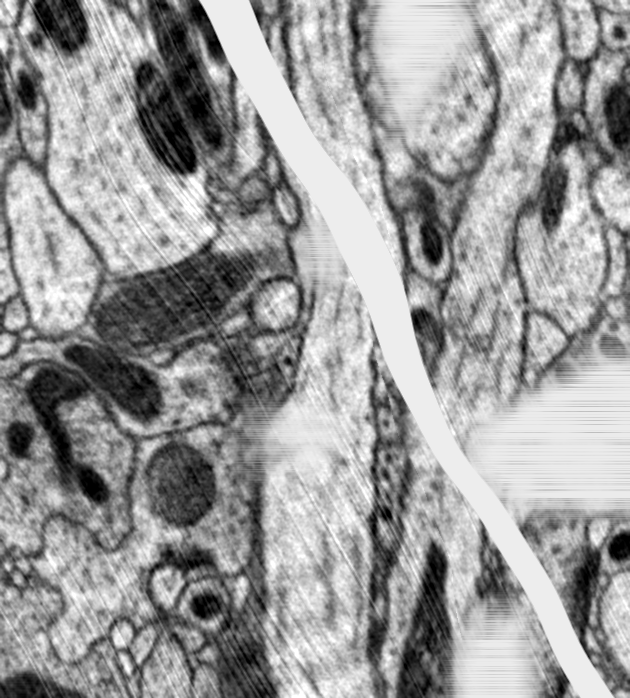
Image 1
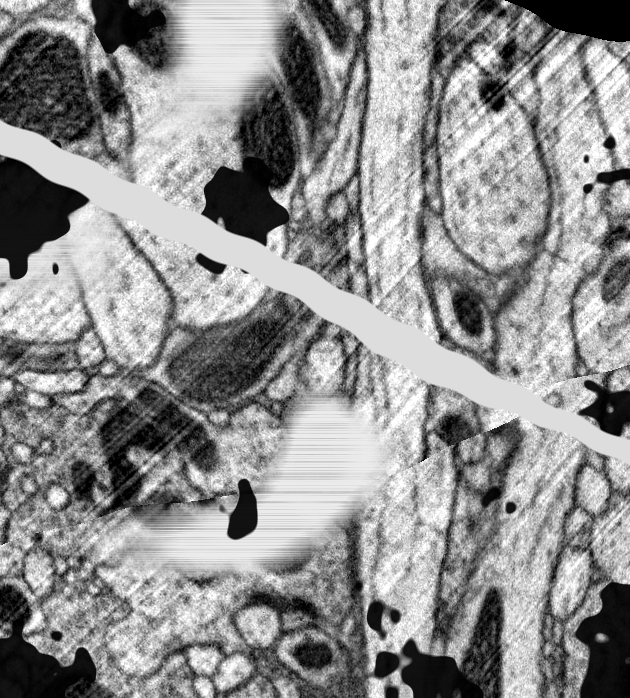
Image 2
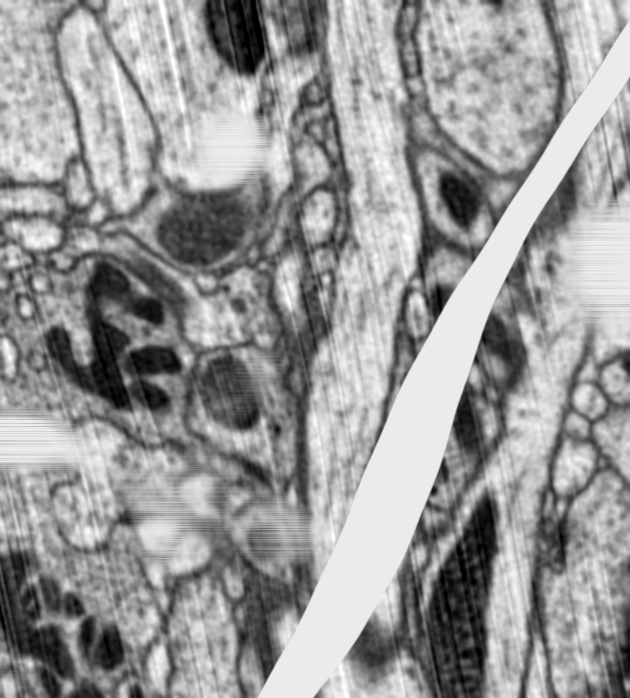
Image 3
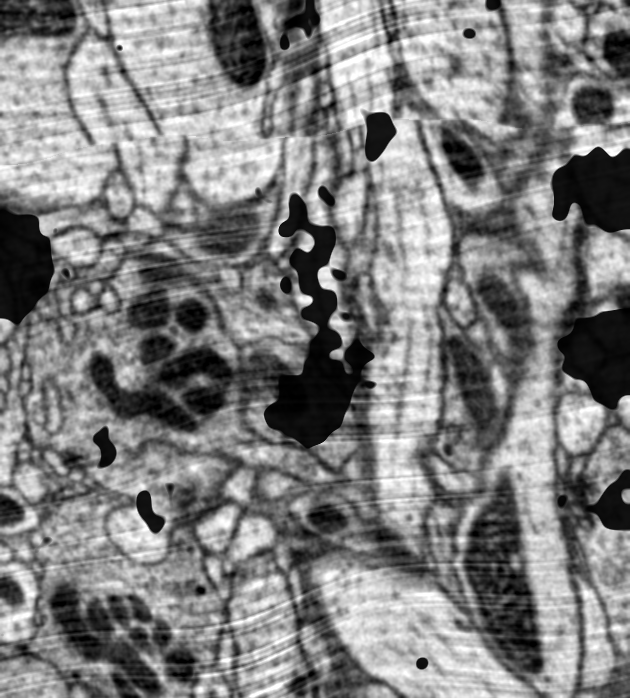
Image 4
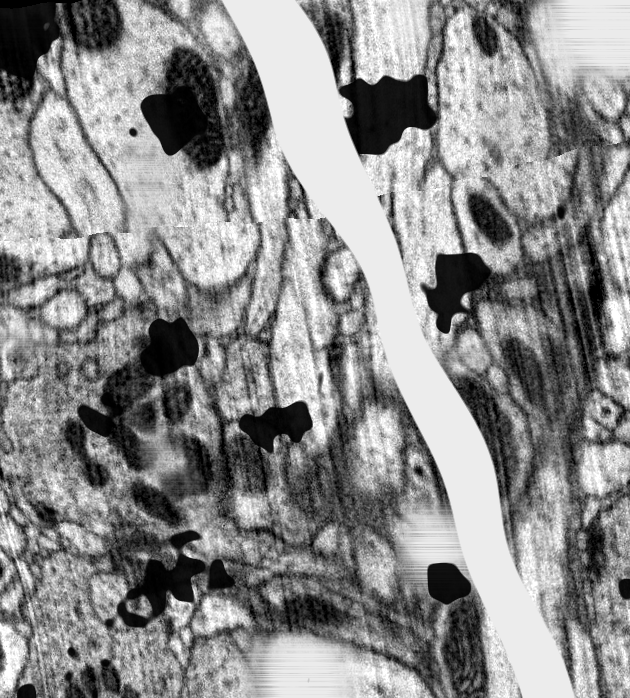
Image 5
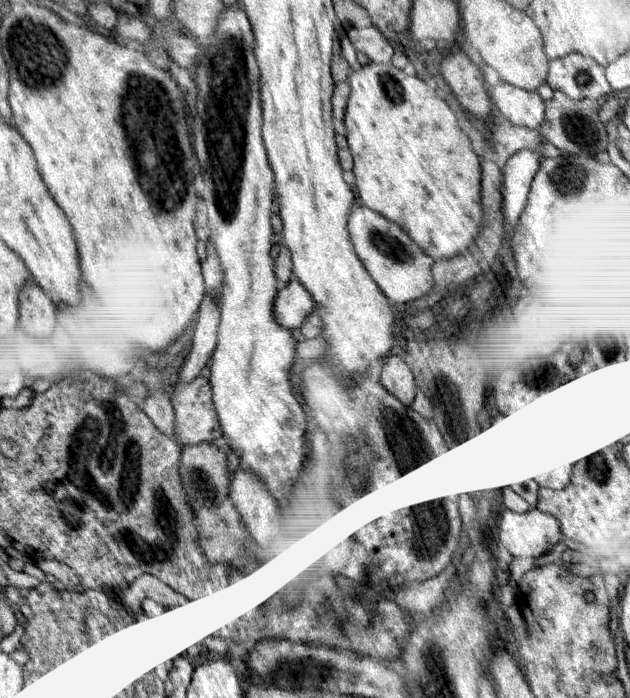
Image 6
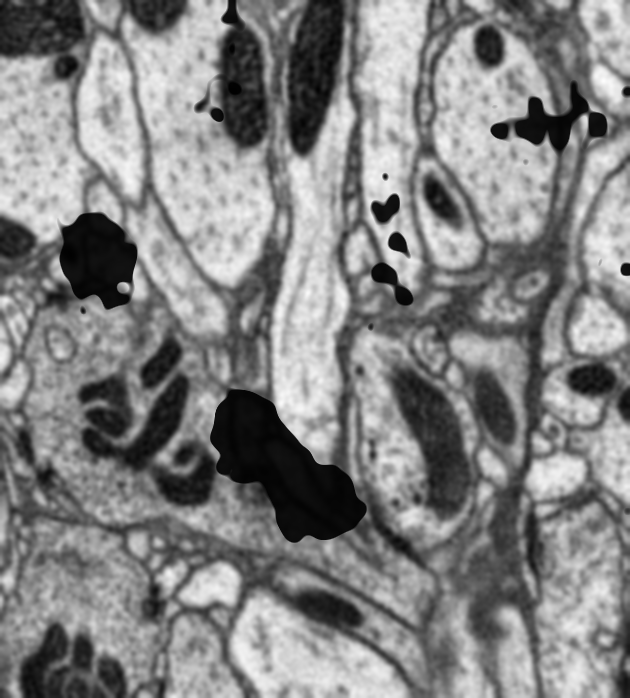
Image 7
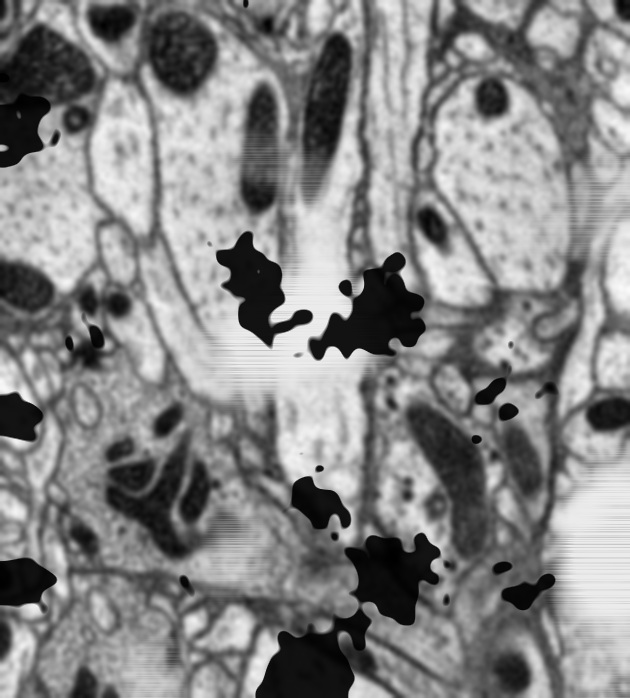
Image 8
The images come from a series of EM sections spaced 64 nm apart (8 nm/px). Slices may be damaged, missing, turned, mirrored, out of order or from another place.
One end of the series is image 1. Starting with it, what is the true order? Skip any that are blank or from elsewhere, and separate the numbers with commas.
1, 2, 3, 4, 5, 6, 7, 8

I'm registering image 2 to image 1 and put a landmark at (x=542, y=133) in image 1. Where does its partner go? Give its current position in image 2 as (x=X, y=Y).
(x=595, y=238)

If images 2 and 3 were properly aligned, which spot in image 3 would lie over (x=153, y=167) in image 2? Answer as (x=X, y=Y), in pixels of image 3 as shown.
(x=129, y=32)

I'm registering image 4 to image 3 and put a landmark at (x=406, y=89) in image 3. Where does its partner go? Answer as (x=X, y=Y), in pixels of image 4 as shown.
(x=389, y=51)

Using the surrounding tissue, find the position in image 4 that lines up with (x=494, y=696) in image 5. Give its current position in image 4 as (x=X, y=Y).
(x=543, y=619)

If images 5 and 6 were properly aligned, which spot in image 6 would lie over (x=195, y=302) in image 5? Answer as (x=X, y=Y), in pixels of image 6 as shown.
(x=138, y=350)

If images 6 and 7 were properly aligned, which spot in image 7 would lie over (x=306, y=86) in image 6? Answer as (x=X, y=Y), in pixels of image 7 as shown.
(x=399, y=41)

